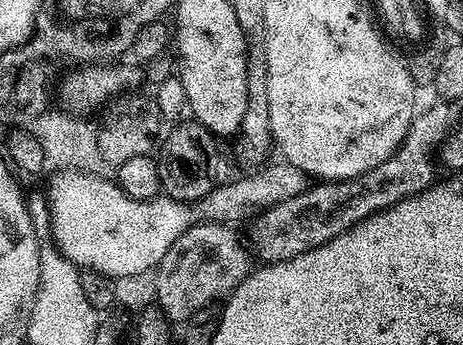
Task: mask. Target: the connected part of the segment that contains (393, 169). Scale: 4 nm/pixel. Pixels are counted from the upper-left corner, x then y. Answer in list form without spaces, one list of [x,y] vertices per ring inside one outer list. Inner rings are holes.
[[[418,123],[414,131],[408,129],[394,155],[382,164],[376,165],[370,172],[338,182],[315,182],[307,187],[304,193],[292,197],[292,201],[284,201],[263,211],[252,223],[254,226],[252,245],[257,258],[259,255],[263,264],[279,263],[300,253],[308,253],[308,249],[316,249],[332,241],[337,235],[349,231],[369,215],[375,215],[378,211],[407,199],[409,195],[423,191],[436,179],[434,167],[426,158],[429,155],[431,157],[432,152],[447,134],[442,130],[442,123],[438,123],[434,131],[430,131],[430,123]]]

